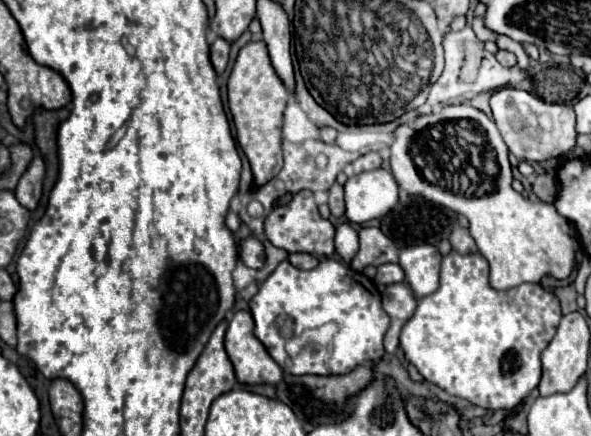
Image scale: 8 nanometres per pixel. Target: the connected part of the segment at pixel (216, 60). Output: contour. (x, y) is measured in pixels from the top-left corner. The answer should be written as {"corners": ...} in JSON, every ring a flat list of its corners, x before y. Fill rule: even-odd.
{"corners":[[215,37,211,43,211,63,217,71,217,75,223,73,223,69,227,67,227,59,229,59,229,41,225,41,223,37]]}

